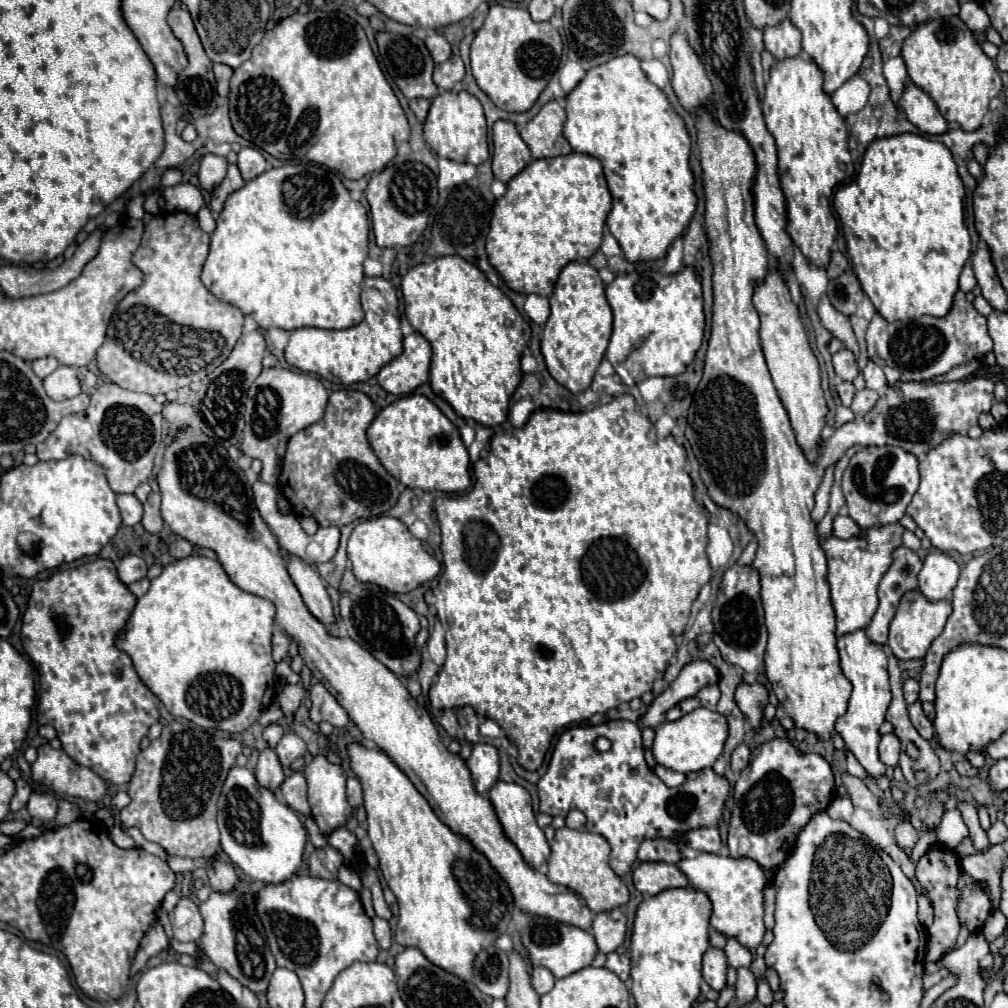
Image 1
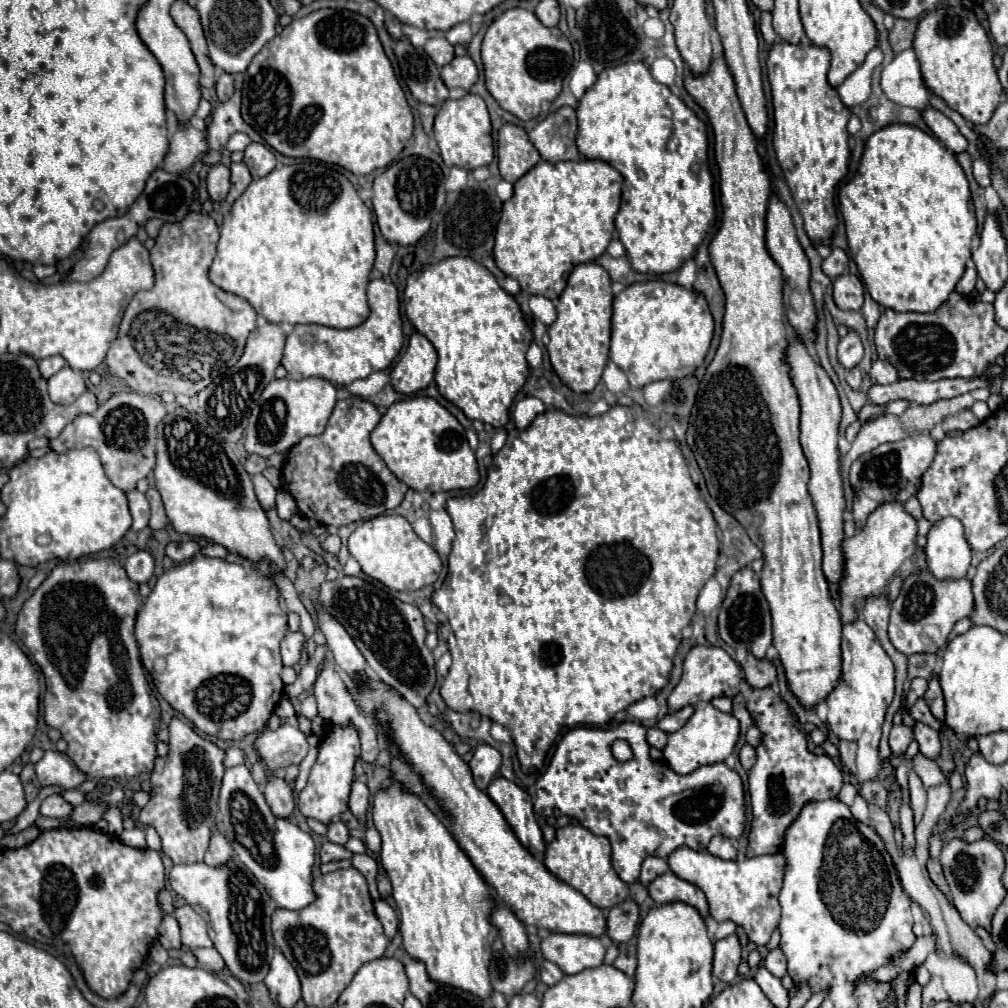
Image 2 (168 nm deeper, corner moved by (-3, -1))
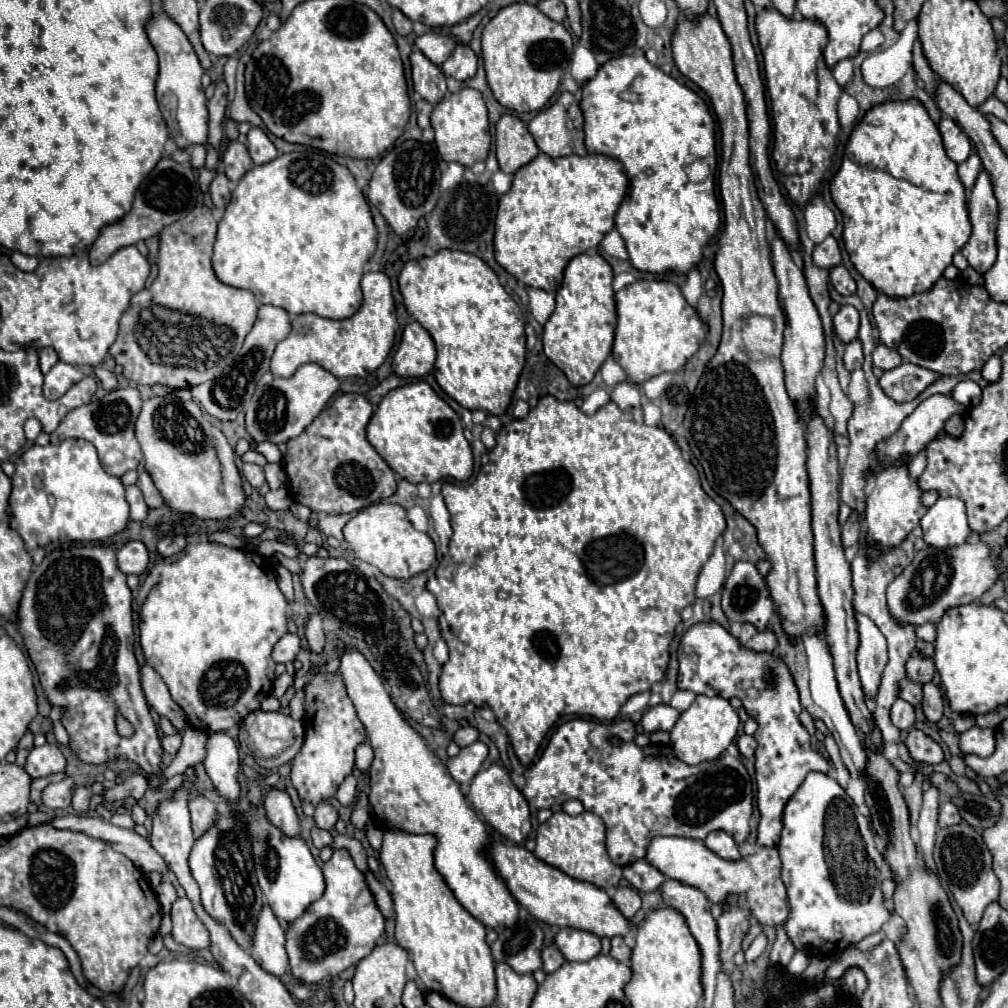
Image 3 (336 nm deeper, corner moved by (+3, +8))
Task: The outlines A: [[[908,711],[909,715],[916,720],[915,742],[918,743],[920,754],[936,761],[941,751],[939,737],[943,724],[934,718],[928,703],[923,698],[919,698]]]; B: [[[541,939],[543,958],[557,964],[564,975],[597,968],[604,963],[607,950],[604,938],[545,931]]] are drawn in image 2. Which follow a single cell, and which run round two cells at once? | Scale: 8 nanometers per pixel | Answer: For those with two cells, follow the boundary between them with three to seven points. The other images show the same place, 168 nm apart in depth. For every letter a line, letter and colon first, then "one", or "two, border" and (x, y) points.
A: two, border (916, 722), (922, 721), (939, 732)
B: one

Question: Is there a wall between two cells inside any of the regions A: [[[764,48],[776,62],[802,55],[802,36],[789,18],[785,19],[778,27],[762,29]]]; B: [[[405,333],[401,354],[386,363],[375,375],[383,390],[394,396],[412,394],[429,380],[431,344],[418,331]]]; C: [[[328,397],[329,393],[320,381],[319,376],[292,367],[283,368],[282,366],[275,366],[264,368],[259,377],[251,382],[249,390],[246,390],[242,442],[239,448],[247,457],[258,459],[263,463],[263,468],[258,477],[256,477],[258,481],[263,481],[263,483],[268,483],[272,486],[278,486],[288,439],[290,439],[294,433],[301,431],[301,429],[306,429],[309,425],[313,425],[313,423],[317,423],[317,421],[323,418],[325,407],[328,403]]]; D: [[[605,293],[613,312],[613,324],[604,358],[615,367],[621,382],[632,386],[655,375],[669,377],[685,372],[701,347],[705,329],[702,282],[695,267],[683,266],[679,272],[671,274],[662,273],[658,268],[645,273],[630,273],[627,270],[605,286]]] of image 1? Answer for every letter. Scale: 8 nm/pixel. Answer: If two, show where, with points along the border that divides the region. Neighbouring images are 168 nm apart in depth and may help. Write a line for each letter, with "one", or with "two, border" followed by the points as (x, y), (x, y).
A: one
B: one
C: one
D: one

